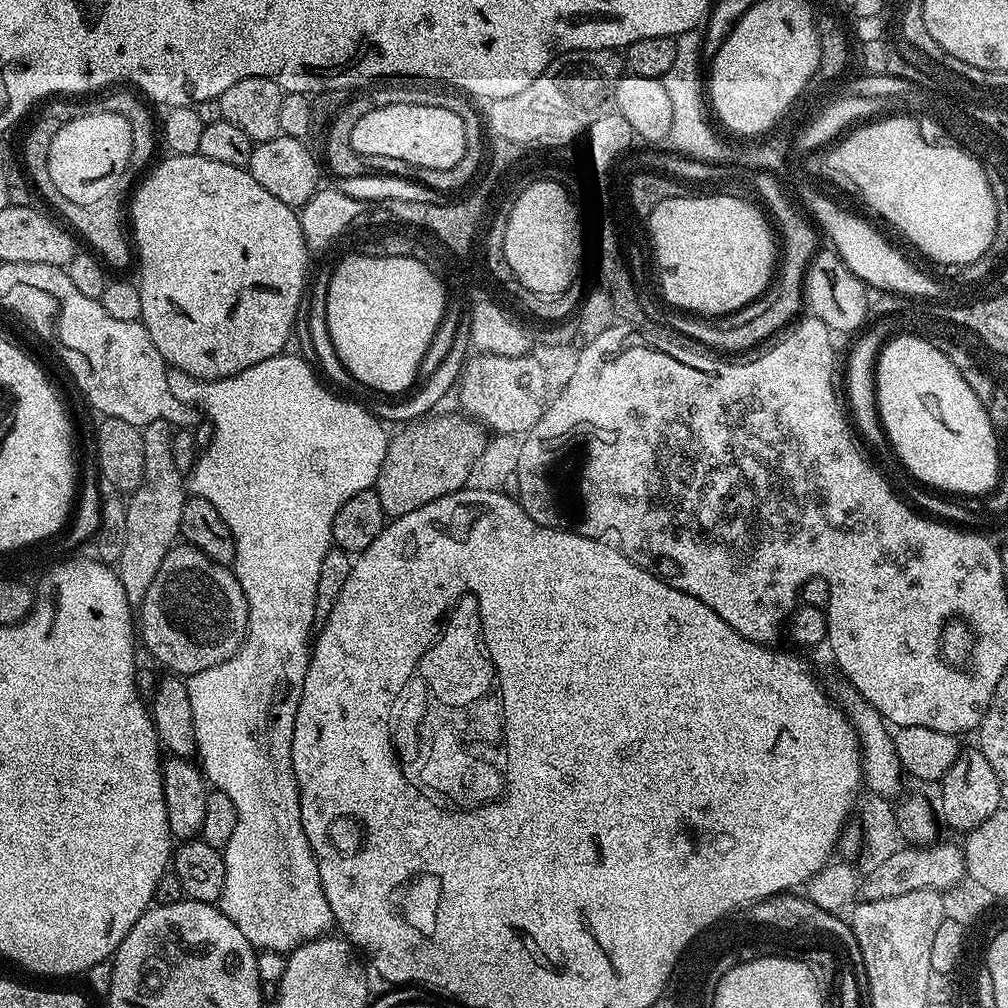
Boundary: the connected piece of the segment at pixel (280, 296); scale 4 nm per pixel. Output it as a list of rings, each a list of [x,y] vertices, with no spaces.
[[[199,154],[195,156],[174,156],[169,155],[168,160],[164,160],[144,181],[140,184],[140,189],[136,192],[136,197],[132,200],[132,208],[130,204],[130,232],[136,235],[136,244],[134,240],[134,248],[138,253],[138,264],[140,260],[140,280],[138,279],[138,287],[140,290],[140,297],[142,298],[142,314],[140,320],[144,325],[144,329],[150,334],[150,338],[154,342],[154,346],[158,350],[158,354],[165,362],[165,365],[171,366],[177,372],[185,372],[190,374],[194,378],[199,380],[221,380],[227,376],[233,376],[238,374],[242,370],[246,370],[250,366],[254,366],[258,362],[266,362],[266,358],[274,358],[281,355],[285,351],[284,348],[288,344],[288,339],[292,336],[292,327],[296,324],[296,315],[301,315],[302,301],[306,296],[306,285],[310,280],[310,268],[308,272],[308,255],[310,255],[310,249],[308,243],[304,241],[304,235],[302,234],[302,228],[300,226],[300,217],[297,209],[291,208],[286,202],[282,202],[278,198],[274,198],[274,194],[270,194],[270,190],[266,190],[266,186],[258,186],[258,182],[252,177],[251,172],[247,168],[239,168],[238,166],[226,166],[226,162],[214,162],[210,158],[201,156]]]

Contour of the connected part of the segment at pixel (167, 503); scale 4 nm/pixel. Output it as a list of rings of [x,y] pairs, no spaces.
[[[159,419],[148,423],[141,431],[144,440],[143,476],[141,484],[131,493],[125,505],[126,534],[122,554],[116,563],[117,576],[133,606],[144,600],[162,559],[175,547],[180,536],[182,506],[188,497],[183,473],[177,470],[173,458],[174,426],[165,419]]]

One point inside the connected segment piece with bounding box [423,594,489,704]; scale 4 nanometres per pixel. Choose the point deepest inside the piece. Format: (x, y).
(457, 672)

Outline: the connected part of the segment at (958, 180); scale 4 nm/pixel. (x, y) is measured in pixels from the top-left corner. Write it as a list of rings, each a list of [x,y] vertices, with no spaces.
[[[874,124],[873,128],[856,132],[856,136],[840,148],[840,160],[848,173],[855,177],[867,200],[888,216],[888,220],[896,220],[896,224],[900,224],[900,228],[904,228],[924,252],[932,252],[932,256],[940,256],[940,260],[972,260],[972,256],[980,256],[984,244],[992,240],[996,202],[991,182],[976,169],[976,164],[960,156],[959,150],[927,148],[926,139],[921,139],[910,124]]]

